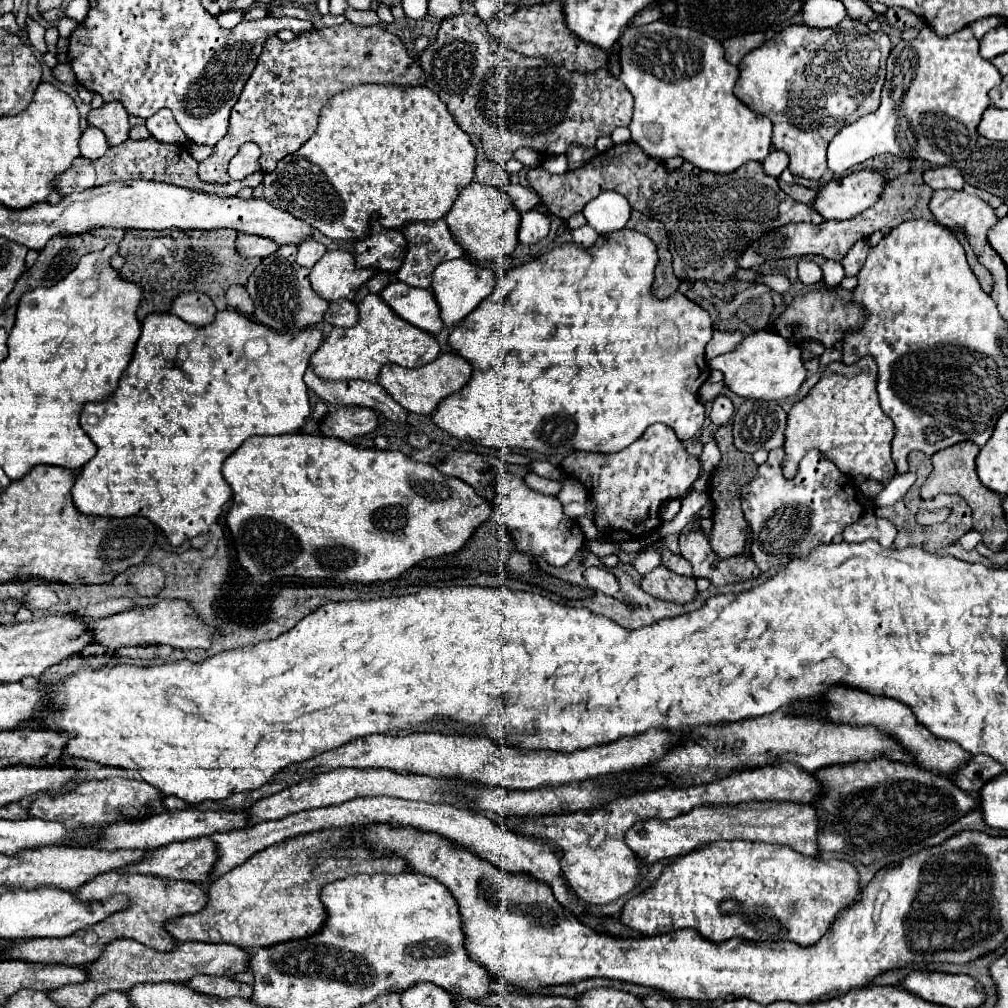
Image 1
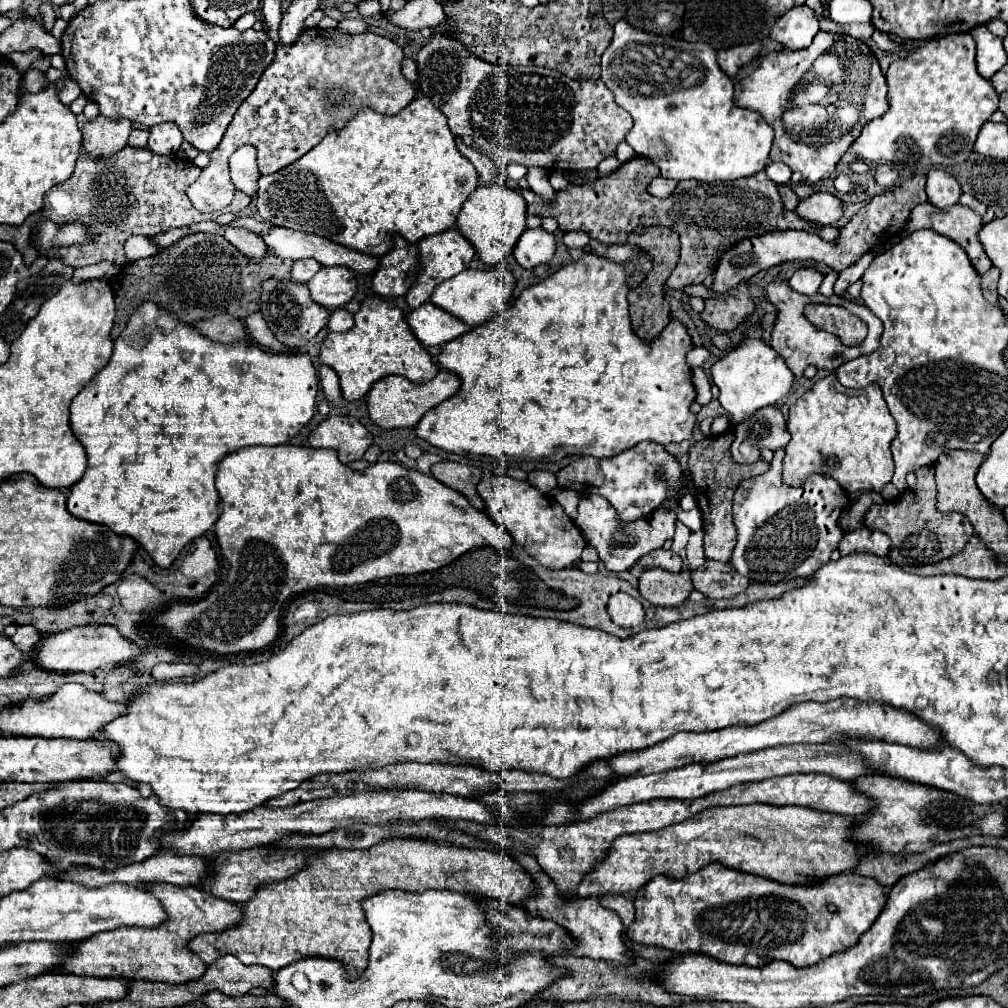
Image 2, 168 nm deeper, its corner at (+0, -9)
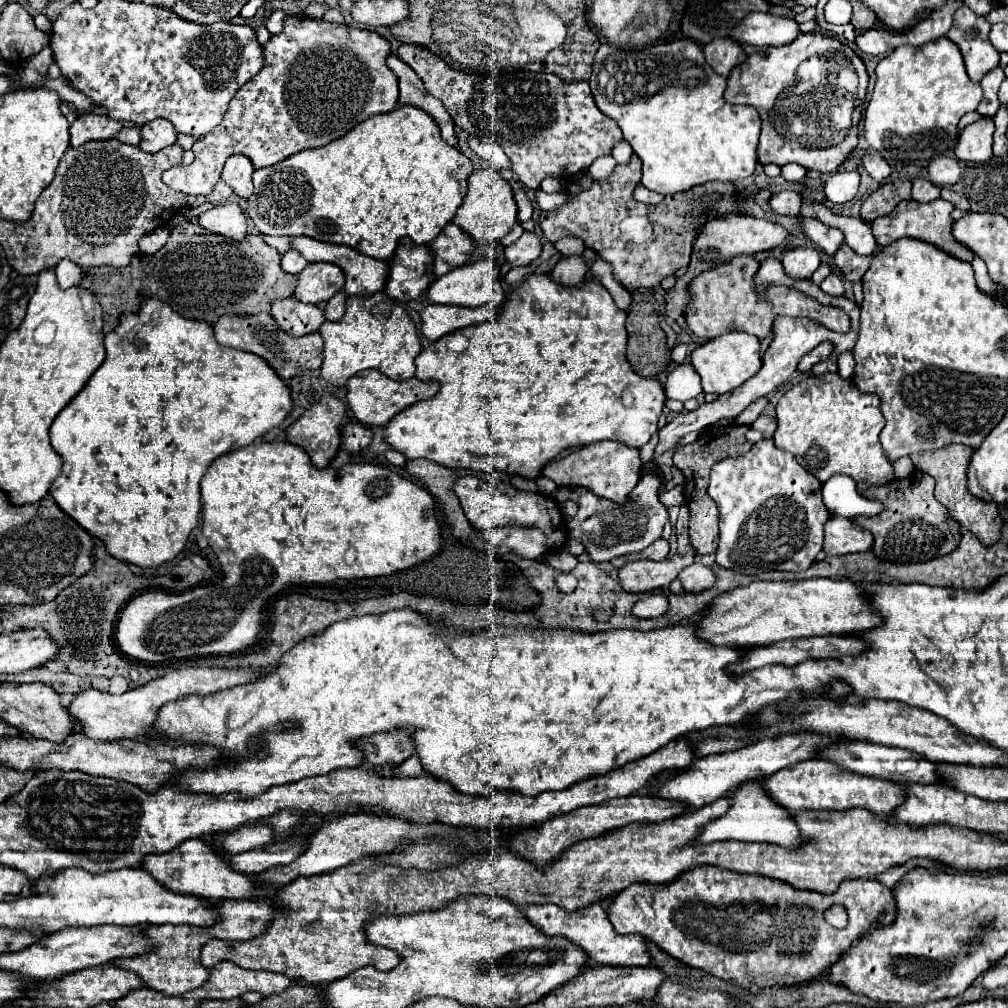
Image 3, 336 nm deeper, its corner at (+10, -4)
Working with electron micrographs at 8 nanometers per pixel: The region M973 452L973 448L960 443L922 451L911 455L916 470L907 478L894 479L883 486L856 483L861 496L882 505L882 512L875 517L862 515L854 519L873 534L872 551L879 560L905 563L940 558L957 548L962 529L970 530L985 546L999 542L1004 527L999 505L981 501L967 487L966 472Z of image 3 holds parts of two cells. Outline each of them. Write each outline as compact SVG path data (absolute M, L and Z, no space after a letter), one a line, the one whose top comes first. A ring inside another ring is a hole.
M953 443L938 450L915 453L911 455L911 460L916 470L922 470L933 477L936 483L934 496L937 502L947 508L951 517L962 526L962 529L970 530L981 544L990 546L999 542L1002 537L1004 521L1000 517L998 504L981 501L969 493L966 472L973 452L974 449L970 446Z
M914 470L904 479L894 479L883 486L868 486L856 483L864 498L882 505L882 512L872 516L857 516L854 522L871 531L874 536L872 551L887 562L926 562L952 553L961 541L962 526L951 517L947 508L934 496L936 483L933 477L922 470Z

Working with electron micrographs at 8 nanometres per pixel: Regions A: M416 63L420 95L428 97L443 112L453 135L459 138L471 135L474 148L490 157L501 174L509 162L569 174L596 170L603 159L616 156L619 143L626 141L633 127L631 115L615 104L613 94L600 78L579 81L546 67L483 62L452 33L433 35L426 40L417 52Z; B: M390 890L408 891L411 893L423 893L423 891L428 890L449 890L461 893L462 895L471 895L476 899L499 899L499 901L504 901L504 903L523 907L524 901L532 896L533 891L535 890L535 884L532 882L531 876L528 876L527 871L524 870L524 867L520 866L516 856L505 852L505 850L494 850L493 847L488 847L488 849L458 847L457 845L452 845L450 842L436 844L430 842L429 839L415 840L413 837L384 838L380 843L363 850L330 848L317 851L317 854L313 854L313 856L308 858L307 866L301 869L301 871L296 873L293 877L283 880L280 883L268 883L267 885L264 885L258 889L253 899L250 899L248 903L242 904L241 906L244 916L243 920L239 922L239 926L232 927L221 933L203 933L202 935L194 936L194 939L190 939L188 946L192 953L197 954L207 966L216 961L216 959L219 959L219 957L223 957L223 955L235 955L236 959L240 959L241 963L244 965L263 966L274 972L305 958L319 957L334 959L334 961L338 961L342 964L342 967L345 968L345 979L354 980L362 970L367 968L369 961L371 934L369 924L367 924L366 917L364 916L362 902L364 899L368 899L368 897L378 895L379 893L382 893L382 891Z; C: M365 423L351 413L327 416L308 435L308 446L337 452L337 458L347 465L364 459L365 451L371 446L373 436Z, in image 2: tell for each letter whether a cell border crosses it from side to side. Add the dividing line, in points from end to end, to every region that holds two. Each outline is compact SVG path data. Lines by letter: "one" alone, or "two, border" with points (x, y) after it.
A: one
B: one
C: one

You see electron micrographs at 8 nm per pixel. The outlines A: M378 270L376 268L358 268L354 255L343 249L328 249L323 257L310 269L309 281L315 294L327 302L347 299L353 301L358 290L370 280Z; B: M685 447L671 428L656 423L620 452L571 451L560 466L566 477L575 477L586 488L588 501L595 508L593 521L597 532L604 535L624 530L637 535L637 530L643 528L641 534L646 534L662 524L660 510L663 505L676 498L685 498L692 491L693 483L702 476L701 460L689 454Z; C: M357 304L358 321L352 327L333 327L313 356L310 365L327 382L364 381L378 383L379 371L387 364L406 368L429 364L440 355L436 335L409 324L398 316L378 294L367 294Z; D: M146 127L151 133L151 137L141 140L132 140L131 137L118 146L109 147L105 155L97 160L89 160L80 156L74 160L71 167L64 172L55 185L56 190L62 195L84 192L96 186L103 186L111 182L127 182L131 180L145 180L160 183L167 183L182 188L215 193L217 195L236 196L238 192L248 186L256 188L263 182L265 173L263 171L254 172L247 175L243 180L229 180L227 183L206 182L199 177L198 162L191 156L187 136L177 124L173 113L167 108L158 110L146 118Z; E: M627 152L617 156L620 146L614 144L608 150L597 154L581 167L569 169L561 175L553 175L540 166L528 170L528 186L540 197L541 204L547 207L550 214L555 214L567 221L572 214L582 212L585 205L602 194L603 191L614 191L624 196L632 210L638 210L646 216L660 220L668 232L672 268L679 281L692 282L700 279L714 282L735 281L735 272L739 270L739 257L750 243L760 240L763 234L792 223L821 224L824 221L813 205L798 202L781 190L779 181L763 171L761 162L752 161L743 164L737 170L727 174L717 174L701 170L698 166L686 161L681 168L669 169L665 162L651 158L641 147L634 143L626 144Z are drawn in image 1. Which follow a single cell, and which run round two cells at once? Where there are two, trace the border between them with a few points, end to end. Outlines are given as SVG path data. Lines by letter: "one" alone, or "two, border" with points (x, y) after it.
A: one
B: one
C: one
D: two, border (151, 137), (159, 141), (186, 145)
E: one

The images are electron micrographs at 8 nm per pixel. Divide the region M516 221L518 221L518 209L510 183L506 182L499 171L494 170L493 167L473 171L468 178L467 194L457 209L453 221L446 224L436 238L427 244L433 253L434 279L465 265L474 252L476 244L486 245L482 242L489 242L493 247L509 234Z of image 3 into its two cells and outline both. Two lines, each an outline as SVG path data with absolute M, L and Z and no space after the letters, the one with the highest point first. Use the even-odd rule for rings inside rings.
M493 167L473 171L468 178L467 194L457 209L453 222L473 239L475 245L486 245L482 242L489 242L493 247L509 234L516 221L518 221L518 209L510 183L506 182Z
M453 221L446 224L436 238L427 245L433 253L434 279L465 265L475 247L473 239Z

